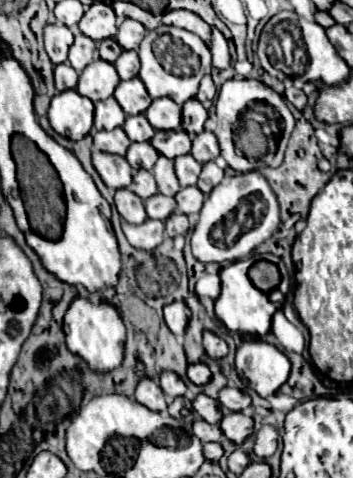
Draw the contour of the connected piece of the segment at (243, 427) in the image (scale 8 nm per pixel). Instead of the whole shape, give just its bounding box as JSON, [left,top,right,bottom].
[220,413,254,445]

